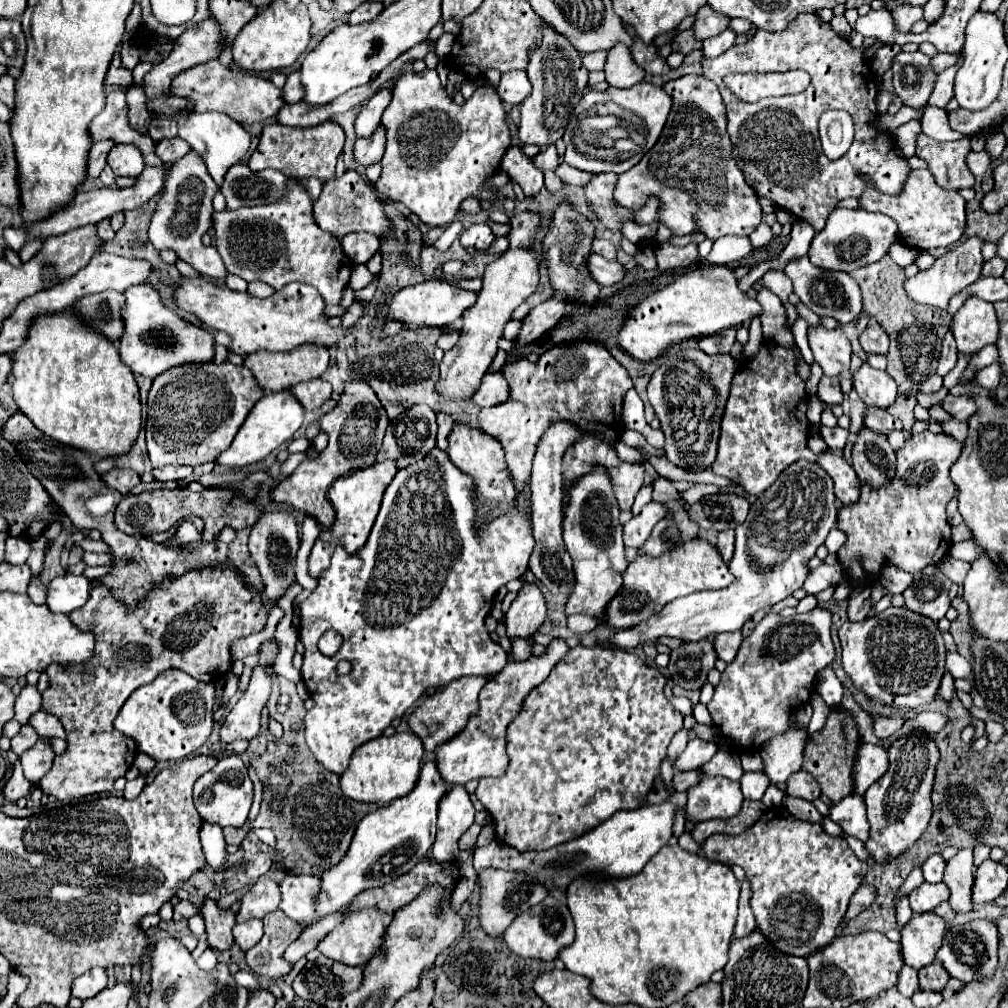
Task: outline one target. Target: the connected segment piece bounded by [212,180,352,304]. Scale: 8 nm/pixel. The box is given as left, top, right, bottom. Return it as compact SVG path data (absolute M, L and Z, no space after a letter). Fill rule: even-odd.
M292 180L290 194L282 202L262 208L238 208L214 212L216 248L228 272L246 282L260 280L276 292L290 282L302 282L318 288L326 304L340 304L342 290L348 284L352 264L342 252L340 240L322 232L312 218L312 202L306 188Z

